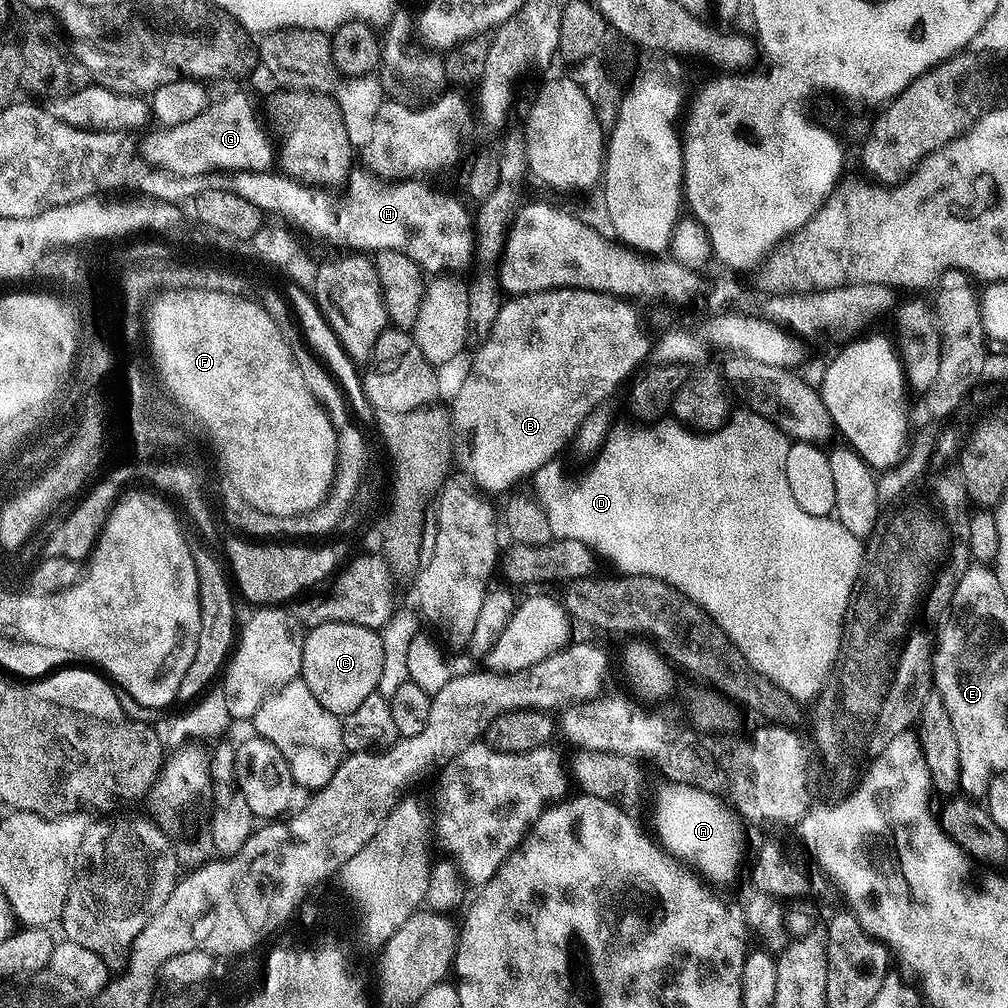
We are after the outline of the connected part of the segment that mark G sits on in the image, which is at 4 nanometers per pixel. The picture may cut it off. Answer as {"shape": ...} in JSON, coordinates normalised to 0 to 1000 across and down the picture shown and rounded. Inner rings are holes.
{"shape":[[[232,91],[222,95],[219,99],[211,98],[196,117],[188,117],[188,121],[169,123],[160,126],[157,130],[148,130],[143,139],[143,155],[148,159],[152,168],[168,171],[171,175],[197,175],[205,176],[205,171],[215,167],[221,173],[232,171],[264,171],[272,161],[272,139],[262,132],[258,124],[258,115],[254,112],[254,103],[242,91]]]}

